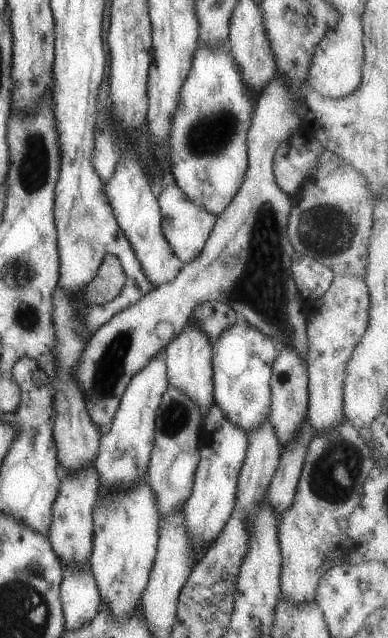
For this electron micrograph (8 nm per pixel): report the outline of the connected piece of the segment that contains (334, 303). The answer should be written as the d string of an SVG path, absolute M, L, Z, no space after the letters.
M335 274L327 288L326 292L320 297L321 300L315 300L311 306L311 310L305 318L305 338L307 338L307 355L306 368L308 373L307 382L307 411L306 416L311 424L311 428L316 432L323 430L331 430L339 424L339 418L343 418L342 412L342 396L343 382L345 382L345 366L347 360L351 358L357 342L361 340L365 328L367 328L367 320L369 320L369 290L363 277L351 276L351 274Z

